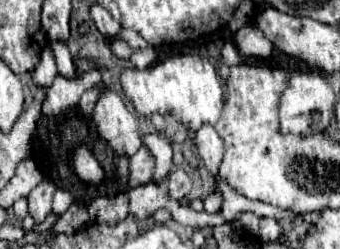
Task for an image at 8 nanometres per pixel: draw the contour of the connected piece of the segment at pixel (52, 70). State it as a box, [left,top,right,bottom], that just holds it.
[33,48,57,86]

